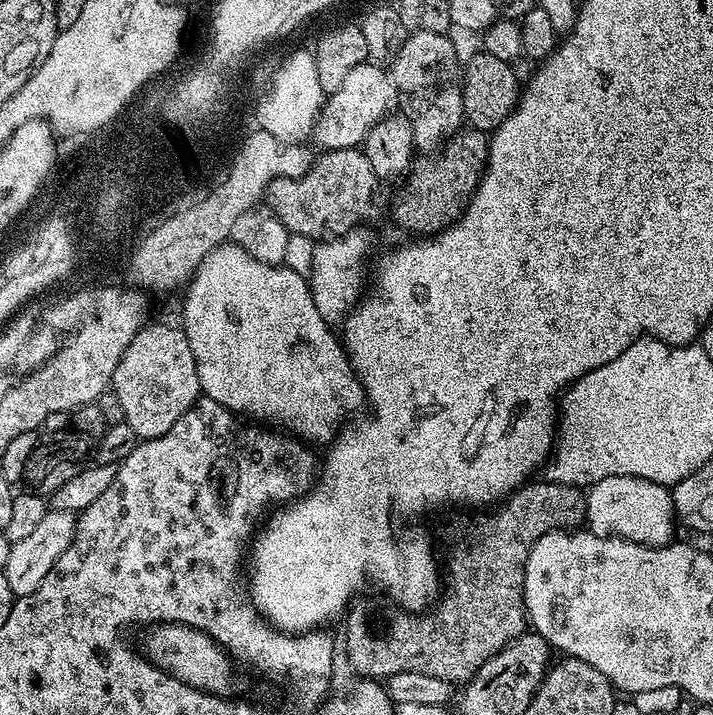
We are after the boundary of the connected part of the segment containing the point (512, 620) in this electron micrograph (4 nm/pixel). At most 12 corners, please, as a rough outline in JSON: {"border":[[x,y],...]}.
{"border":[[529,482],[445,526],[432,617],[357,599],[357,677],[464,686],[524,635],[534,542],[583,525],[569,484]]}

